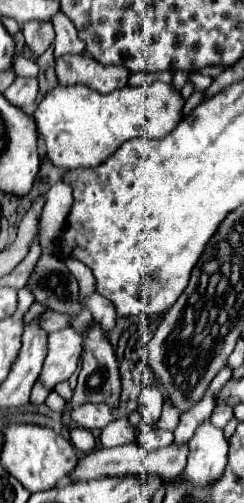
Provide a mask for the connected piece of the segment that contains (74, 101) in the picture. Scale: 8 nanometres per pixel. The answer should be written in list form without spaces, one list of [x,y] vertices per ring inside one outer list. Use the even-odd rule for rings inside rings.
[[[155,81],[149,87],[123,87],[113,93],[97,93],[91,87],[57,85],[37,105],[31,119],[37,125],[37,133],[43,137],[49,161],[59,169],[97,167],[111,157],[125,141],[135,137],[161,139],[183,119],[185,99],[179,91],[163,81]]]

